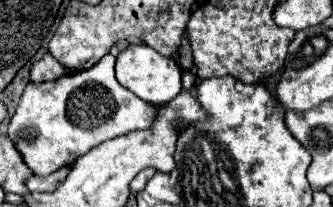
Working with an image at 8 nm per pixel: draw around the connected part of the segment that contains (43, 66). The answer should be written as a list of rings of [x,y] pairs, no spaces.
[[[44,54],[30,70],[30,80],[32,82],[48,82],[48,80],[56,80],[60,76],[64,76],[68,72],[64,72],[64,68],[60,66],[60,62],[50,56],[50,54]]]

